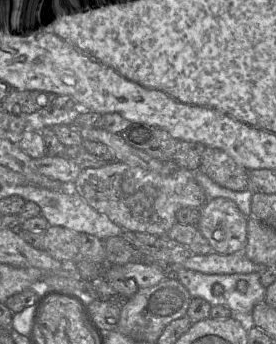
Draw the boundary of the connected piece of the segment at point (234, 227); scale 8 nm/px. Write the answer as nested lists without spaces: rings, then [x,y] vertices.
[[[219,197],[208,199],[200,208],[196,227],[213,252],[229,255],[245,248],[248,219],[233,201]]]

